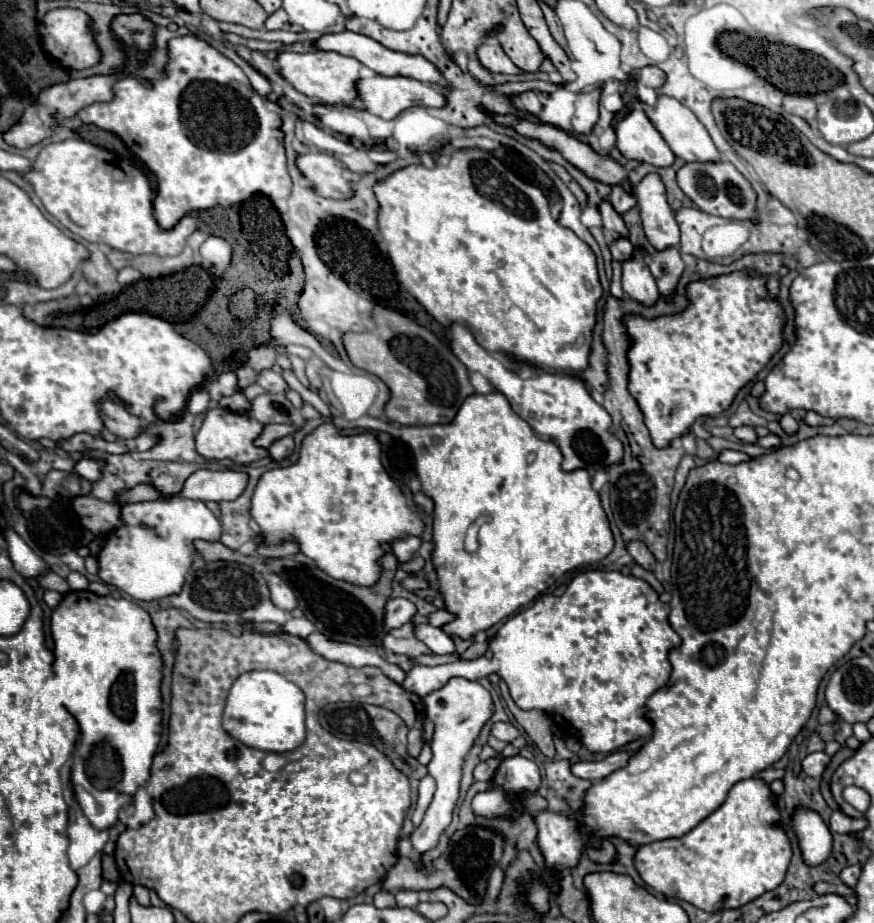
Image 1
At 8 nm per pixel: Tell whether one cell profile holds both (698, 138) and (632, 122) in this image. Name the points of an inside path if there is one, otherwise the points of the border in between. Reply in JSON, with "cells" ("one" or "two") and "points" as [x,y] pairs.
{"cells":"two","points":[[638,104],[643,108],[655,129],[659,131],[669,149],[676,156]]}

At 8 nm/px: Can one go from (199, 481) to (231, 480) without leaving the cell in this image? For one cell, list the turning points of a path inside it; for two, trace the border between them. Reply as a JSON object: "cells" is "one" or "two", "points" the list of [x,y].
{"cells":"one","points":[[199,479]]}

